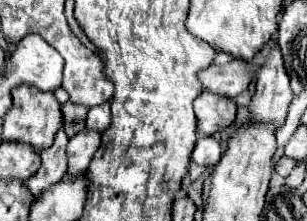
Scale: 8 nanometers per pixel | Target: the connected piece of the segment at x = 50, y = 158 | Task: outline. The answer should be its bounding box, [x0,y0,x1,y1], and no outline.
[26,126,68,196]

